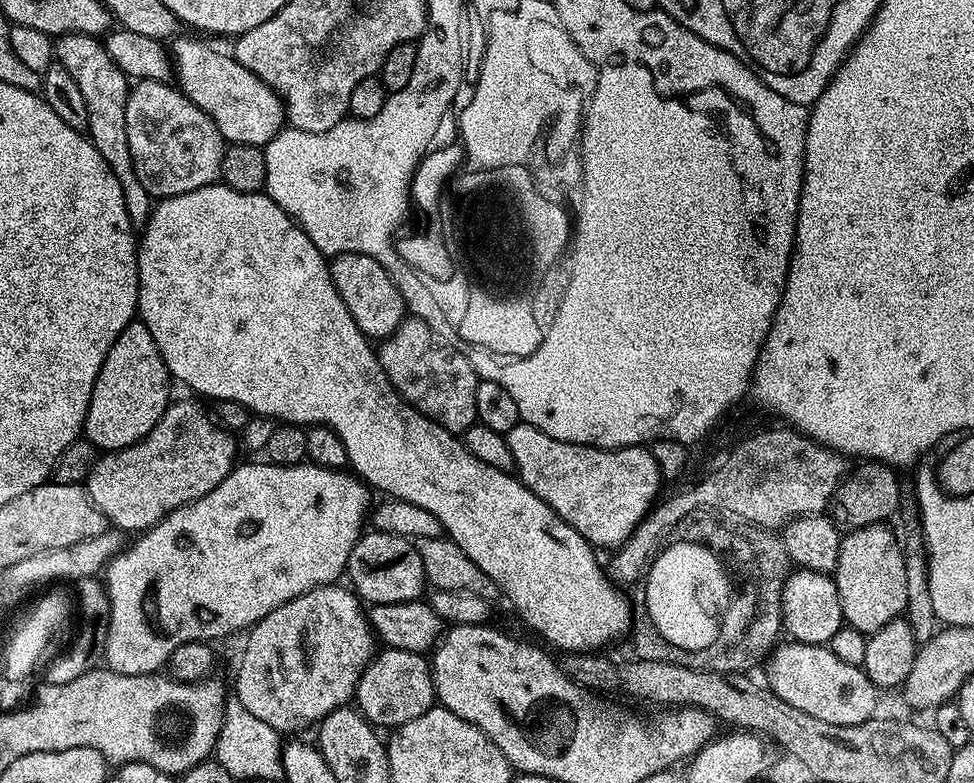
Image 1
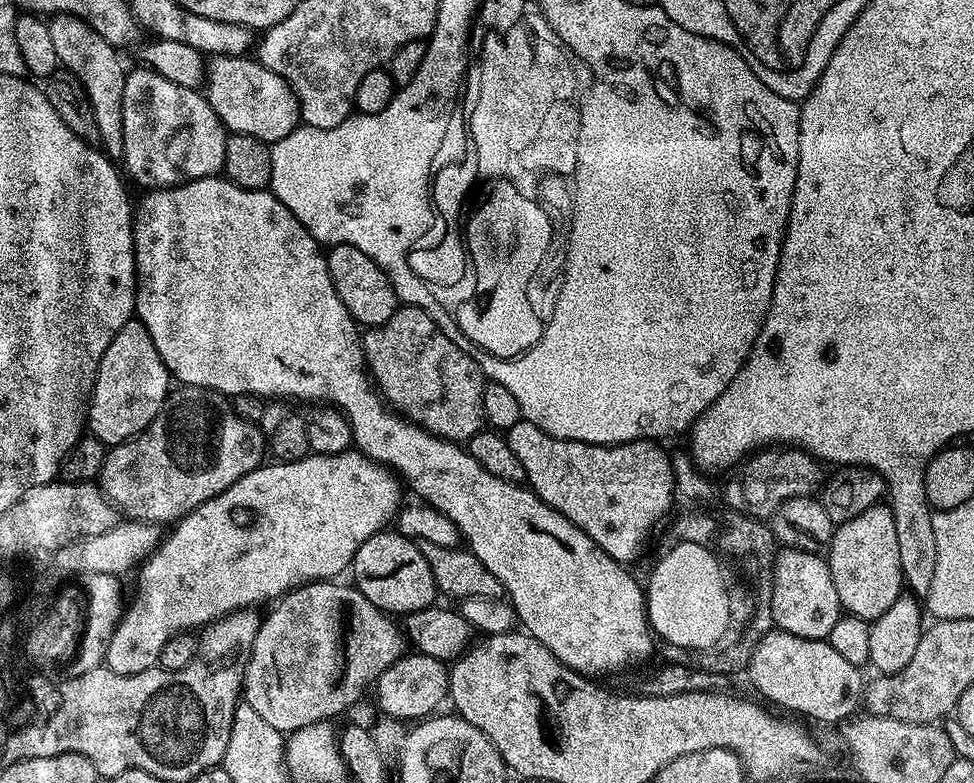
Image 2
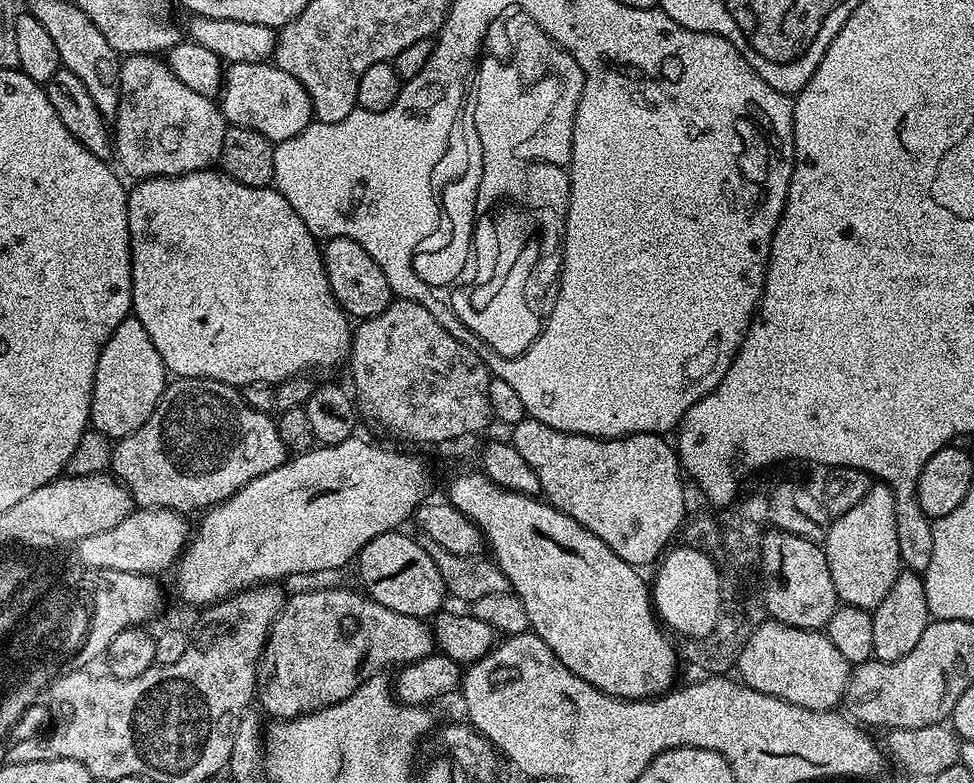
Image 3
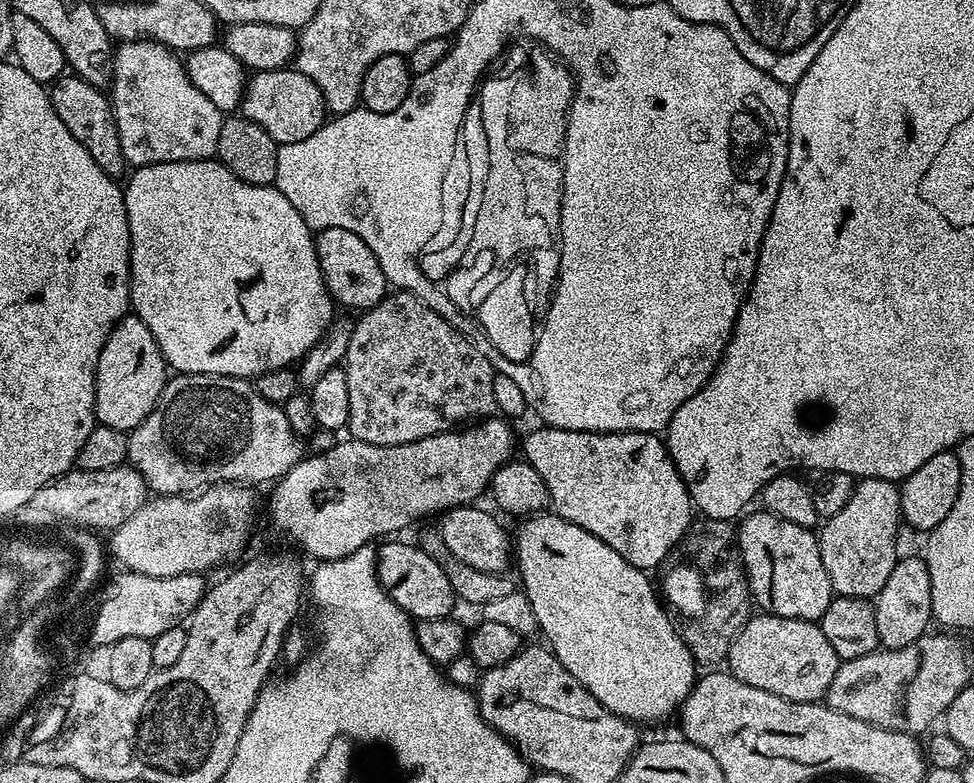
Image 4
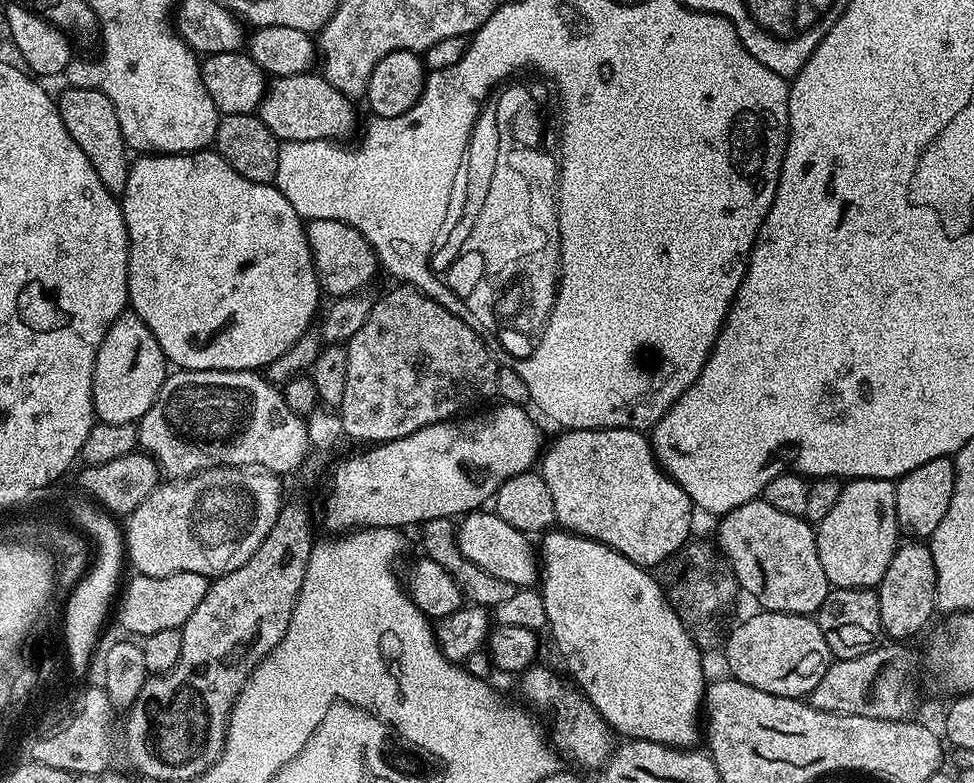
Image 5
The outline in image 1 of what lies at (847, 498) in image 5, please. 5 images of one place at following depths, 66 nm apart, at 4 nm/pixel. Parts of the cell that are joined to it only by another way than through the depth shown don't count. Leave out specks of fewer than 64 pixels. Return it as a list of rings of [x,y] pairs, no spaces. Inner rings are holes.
[[[887,523],[862,526],[847,533],[840,541],[838,566],[834,573],[836,589],[838,590],[838,602],[842,606],[845,625],[865,634],[882,630],[882,626],[886,626],[886,622],[901,619],[908,607],[904,549],[897,533],[895,536],[888,527]]]

